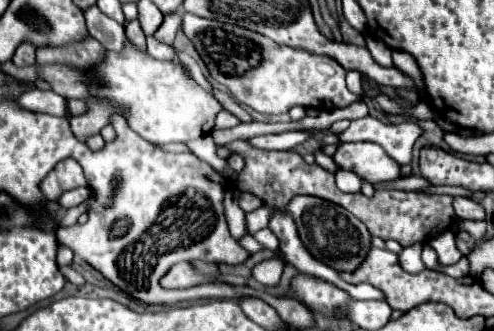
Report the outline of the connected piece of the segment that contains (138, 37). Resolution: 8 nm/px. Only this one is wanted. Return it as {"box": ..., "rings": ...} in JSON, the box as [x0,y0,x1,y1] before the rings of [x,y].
{"box":[125,19,145,49],"rings":[[[137,19],[127,21],[127,25],[125,25],[125,33],[127,33],[127,37],[133,41],[135,47],[145,49],[145,33],[141,31],[141,25],[139,25]]]}

